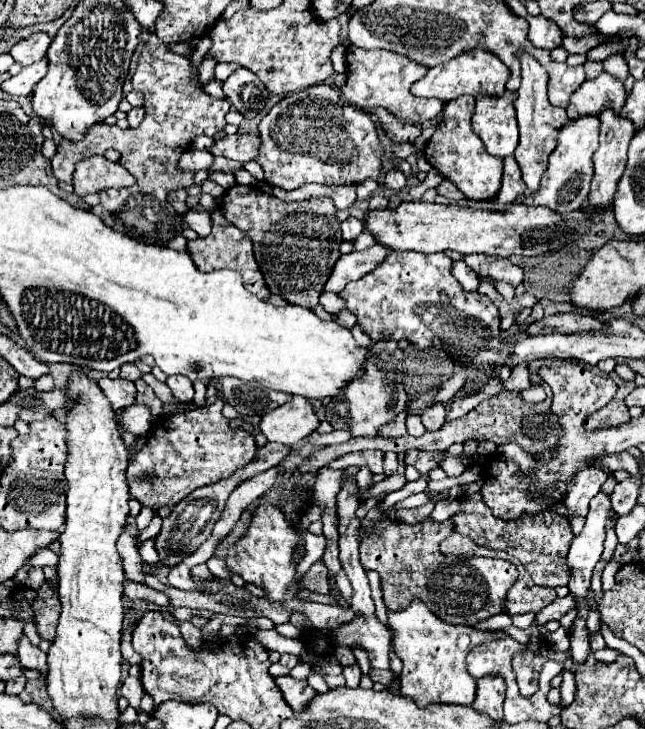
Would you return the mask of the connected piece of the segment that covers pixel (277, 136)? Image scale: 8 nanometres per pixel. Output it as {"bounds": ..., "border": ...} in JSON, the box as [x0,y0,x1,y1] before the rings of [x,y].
{"bounds":[256,84,380,190],"border":[[[318,84],[306,90],[288,94],[260,122],[260,148],[256,162],[264,170],[264,182],[282,190],[296,190],[302,184],[358,184],[366,178],[378,178],[380,170],[380,140],[370,116],[352,104],[344,102],[336,88]]]}

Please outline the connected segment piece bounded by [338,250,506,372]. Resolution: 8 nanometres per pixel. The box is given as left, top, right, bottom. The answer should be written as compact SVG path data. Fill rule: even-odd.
M410 250L390 252L374 272L350 282L338 296L346 300L346 308L358 318L358 324L372 342L406 338L416 348L436 346L452 352L454 360L466 368L490 372L498 360L506 358L506 342L500 338L498 308L480 292L464 292L450 270L452 260L444 252L428 256ZM460 316L464 318L464 330L456 328Z

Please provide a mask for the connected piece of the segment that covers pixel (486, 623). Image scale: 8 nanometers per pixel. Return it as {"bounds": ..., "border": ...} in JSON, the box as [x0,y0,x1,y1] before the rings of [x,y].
{"bounds":[472,614,512,632],"border":[[[496,614],[496,616],[490,616],[490,618],[486,618],[486,620],[476,622],[472,628],[482,630],[482,632],[488,632],[488,630],[500,630],[500,628],[506,628],[506,626],[512,626],[510,614]]]}

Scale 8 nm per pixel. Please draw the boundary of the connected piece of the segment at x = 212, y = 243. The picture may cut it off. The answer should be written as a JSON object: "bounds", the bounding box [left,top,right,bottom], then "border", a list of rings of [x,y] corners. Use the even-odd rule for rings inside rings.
{"bounds":[186,210,270,300],"border":[[[214,210],[214,220],[212,220],[212,232],[210,236],[206,238],[196,238],[196,240],[190,240],[186,244],[188,248],[188,254],[192,254],[194,258],[194,264],[198,264],[198,270],[202,272],[212,272],[212,270],[220,270],[220,268],[232,268],[232,270],[238,270],[244,278],[244,286],[246,290],[254,292],[256,298],[262,298],[266,300],[270,296],[270,290],[266,288],[264,284],[264,278],[258,270],[258,264],[254,260],[254,254],[252,254],[252,244],[250,240],[234,226],[230,224],[222,214],[220,210]]]}

